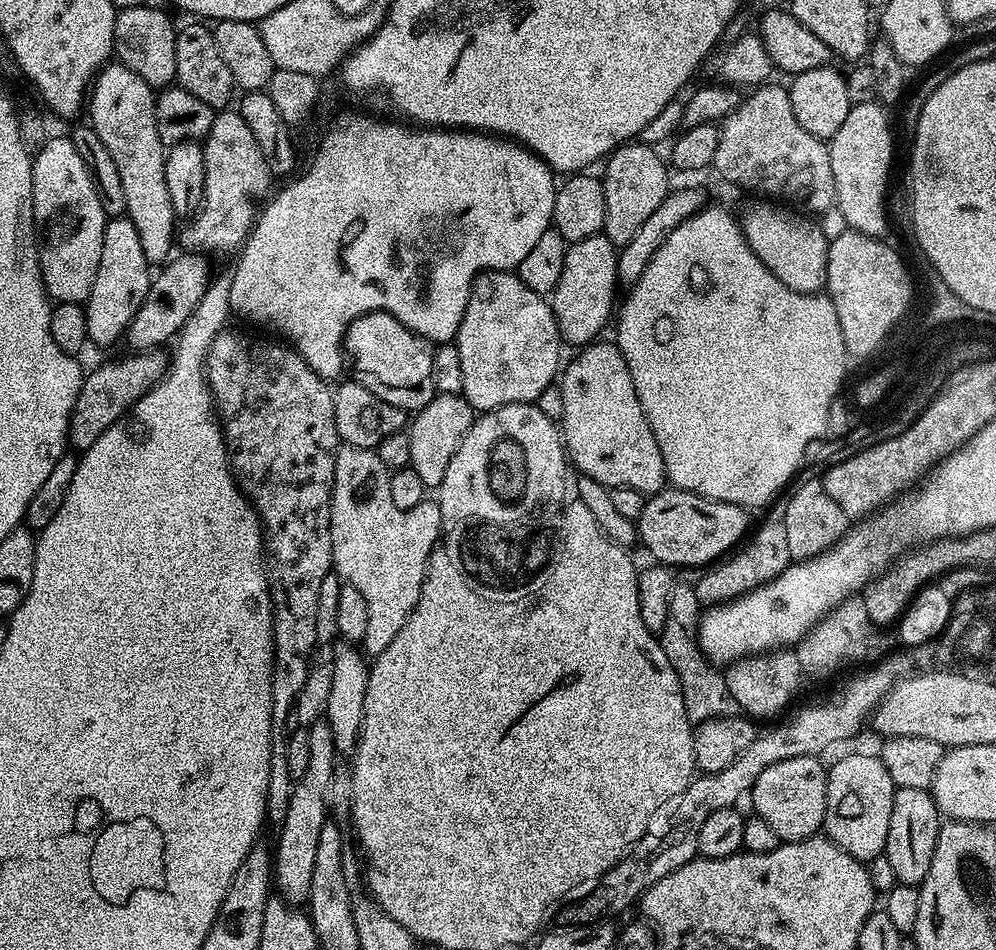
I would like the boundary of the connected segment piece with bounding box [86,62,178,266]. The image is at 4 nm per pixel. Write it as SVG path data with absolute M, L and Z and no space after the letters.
M109 62L96 73L96 79L93 80L90 85L90 95L86 100L86 116L88 112L90 118L88 120L90 121L91 127L97 132L98 138L102 140L103 145L106 146L107 153L113 158L114 164L118 168L119 177L122 180L123 193L125 194L125 213L127 219L134 222L134 230L138 230L138 238L142 242L142 254L146 254L149 265L152 266L163 265L165 261L173 255L172 240L174 244L174 237L178 232L178 217L174 210L174 202L170 202L170 189L166 184L166 162L164 161L166 145L160 141L160 135L158 134L158 122L156 121L156 97L157 93L154 89L152 89L152 87L150 87L142 78L138 78L138 74L134 74L134 70L130 70L125 64L119 62Z

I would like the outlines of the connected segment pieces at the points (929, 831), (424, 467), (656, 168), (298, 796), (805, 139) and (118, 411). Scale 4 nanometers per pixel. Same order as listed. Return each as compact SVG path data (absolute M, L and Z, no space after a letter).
M897 788L890 814L890 834L882 855L890 858L897 881L901 884L920 885L934 862L942 817L936 808L931 791L926 788Z
M439 393L431 402L411 417L406 431L410 438L410 467L418 478L422 478L425 489L439 489L442 478L446 478L446 466L458 450L466 430L470 430L474 410L463 394Z
M629 142L620 145L615 152L607 157L603 165L602 179L606 194L606 218L604 219L603 235L608 241L622 246L638 234L638 229L646 223L646 218L654 214L654 209L666 198L670 191L668 184L669 165L656 153L653 145L643 142Z
M327 719L316 721L308 728L308 733L310 762L306 766L306 774L302 774L302 778L292 785L290 806L286 806L286 818L278 824L280 837L274 841L274 888L293 906L303 905L310 894L318 838L321 836L323 824L330 819L328 791L338 763L334 734Z
M765 82L749 91L747 95L741 99L740 104L726 117L719 125L720 137L718 138L718 151L714 154L714 162L712 168L720 171L720 176L724 180L729 180L736 188L745 188L748 192L757 192L757 197L767 198L772 202L779 202L787 207L795 208L805 214L821 214L833 207L836 202L836 187L834 186L834 169L830 167L830 150L825 141L819 140L814 134L810 134L801 124L798 118L794 118L794 106L790 106L790 94L787 87L782 83Z
M149 350L146 352L133 351L124 361L112 360L109 364L100 364L93 372L89 371L84 377L82 386L78 390L78 402L74 402L72 416L68 419L68 443L74 449L83 450L94 446L94 442L113 422L120 420L127 413L128 409L134 407L138 398L142 398L162 379L168 371L170 356L164 350Z

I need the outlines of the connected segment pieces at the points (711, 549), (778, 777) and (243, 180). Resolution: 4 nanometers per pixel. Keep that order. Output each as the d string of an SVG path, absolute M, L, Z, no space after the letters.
M665 486L645 499L638 521L638 540L656 559L653 561L661 565L708 566L727 557L749 535L748 516L749 509L737 504L718 502L681 488Z
M815 756L786 758L758 774L758 782L754 782L750 793L751 811L760 816L762 822L767 822L781 841L807 840L823 829L828 773L820 763Z
M220 110L216 112L214 122L210 126L208 135L202 141L204 157L206 158L206 190L204 201L195 217L187 221L188 224L179 229L178 240L189 252L197 254L209 254L208 252L232 252L235 253L248 239L248 233L252 231L252 225L258 215L256 200L263 201L269 195L268 187L274 183L274 177L268 171L266 158L262 158L262 149L258 147L258 141L254 138L250 126L246 126L245 120L240 117L239 111Z

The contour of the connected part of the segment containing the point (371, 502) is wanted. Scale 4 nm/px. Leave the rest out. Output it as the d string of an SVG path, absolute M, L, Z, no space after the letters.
M344 444L336 451L336 461L334 462L334 486L332 487L332 513L330 514L330 542L332 543L332 566L337 576L345 584L352 584L354 590L362 593L362 598L366 598L366 610L370 610L370 619L366 626L366 638L362 641L362 648L369 657L375 658L380 656L386 650L386 646L390 646L394 642L394 638L398 634L398 630L402 630L402 626L408 620L408 615L414 610L414 606L420 597L420 591L424 585L424 575L428 569L428 559L430 554L441 543L440 531L445 527L442 522L442 514L440 513L439 503L433 502L431 499L424 499L418 506L414 506L410 510L398 510L398 506L394 506L394 501L390 499L390 482L388 481L390 470L378 458L375 450L370 448L355 448L349 444Z

